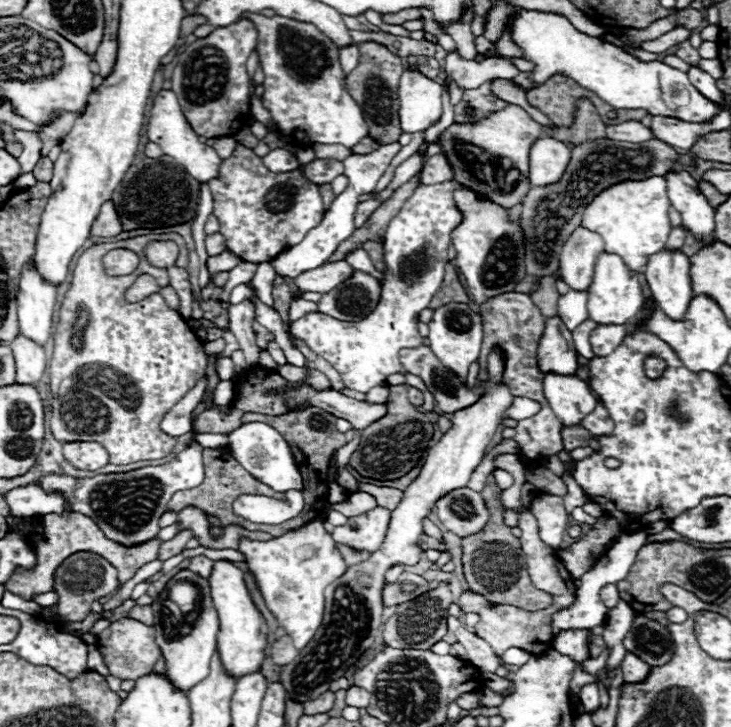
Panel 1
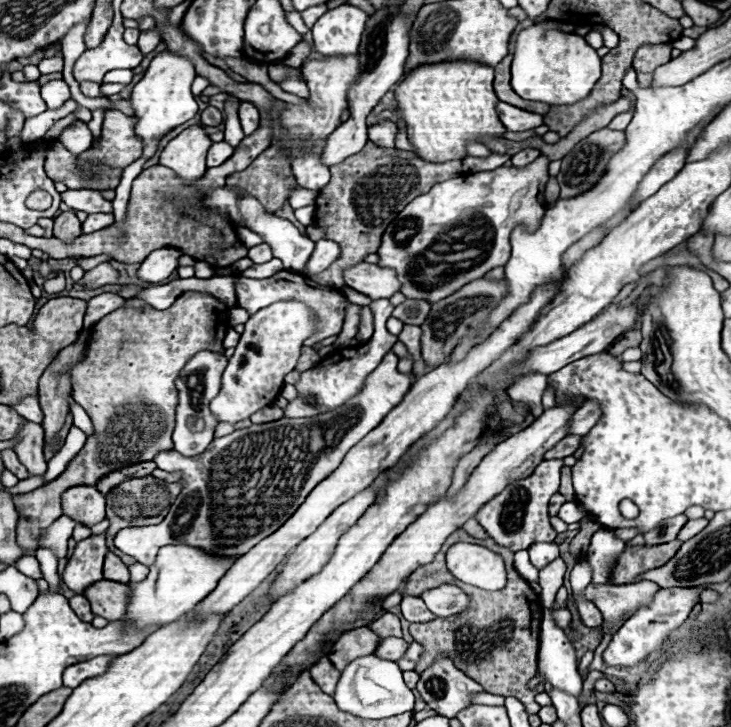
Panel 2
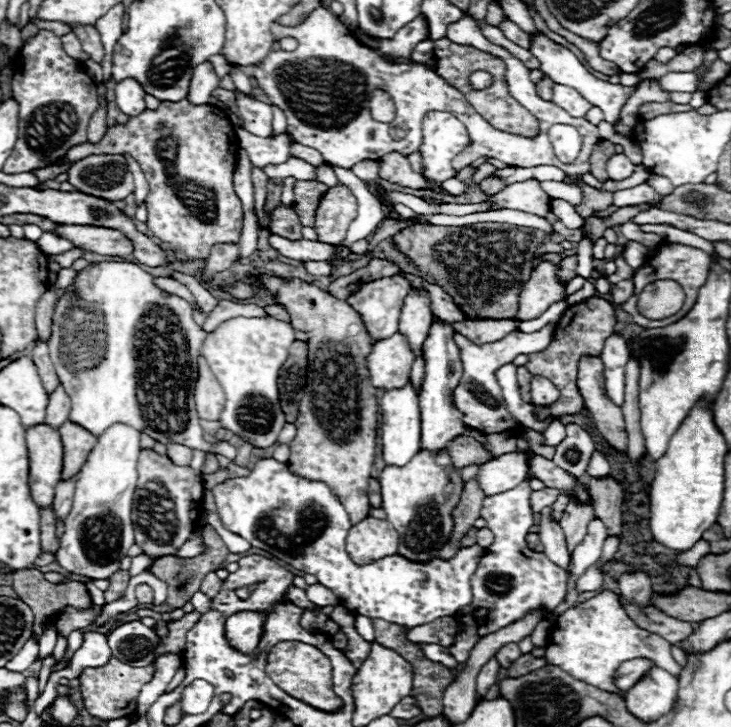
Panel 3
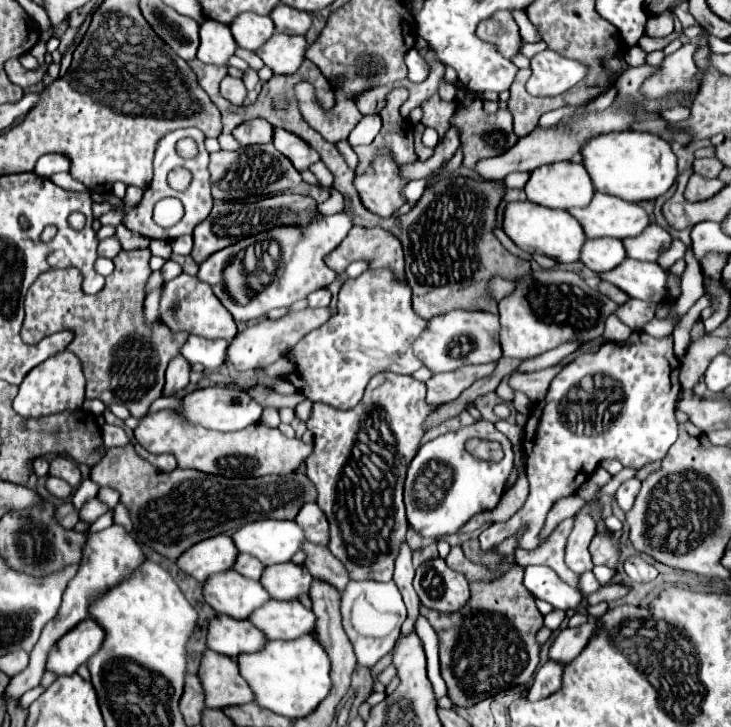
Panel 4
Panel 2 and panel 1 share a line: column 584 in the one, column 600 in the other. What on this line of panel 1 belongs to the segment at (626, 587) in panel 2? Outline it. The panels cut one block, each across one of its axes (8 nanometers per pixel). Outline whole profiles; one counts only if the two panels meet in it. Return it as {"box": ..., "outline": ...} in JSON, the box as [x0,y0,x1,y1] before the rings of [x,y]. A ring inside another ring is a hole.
{"box":[600,584,620,608],"outline":[[[616,584],[604,586],[604,588],[600,590],[600,598],[602,598],[602,602],[604,602],[608,608],[614,608],[614,606],[618,604],[618,600],[620,600],[620,594],[618,594]]]}

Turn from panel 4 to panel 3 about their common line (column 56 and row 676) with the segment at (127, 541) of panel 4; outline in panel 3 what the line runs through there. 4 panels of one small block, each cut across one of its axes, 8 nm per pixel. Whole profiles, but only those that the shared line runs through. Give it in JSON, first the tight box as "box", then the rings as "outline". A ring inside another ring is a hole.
{"box":[614,658,652,690],"outline":[[[636,658],[636,660],[630,660],[630,662],[624,662],[618,668],[618,674],[614,678],[614,684],[620,688],[620,690],[630,690],[646,672],[648,668],[652,666],[650,660],[646,658]]]}

